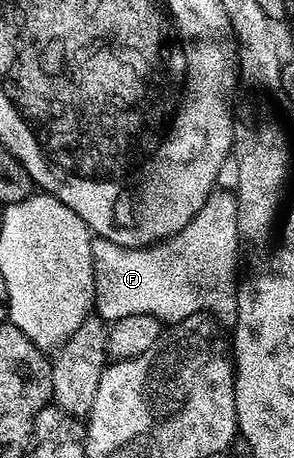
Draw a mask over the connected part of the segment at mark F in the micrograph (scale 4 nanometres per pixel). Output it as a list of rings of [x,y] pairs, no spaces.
[[[213,190],[202,209],[198,209],[195,217],[181,231],[169,239],[161,239],[151,247],[123,247],[114,245],[114,241],[93,238],[92,265],[96,286],[94,311],[101,320],[115,321],[131,315],[150,315],[159,319],[161,324],[171,325],[181,323],[191,315],[205,313],[213,317],[235,316],[238,268],[242,263],[238,209],[235,194],[231,190],[220,190]]]

